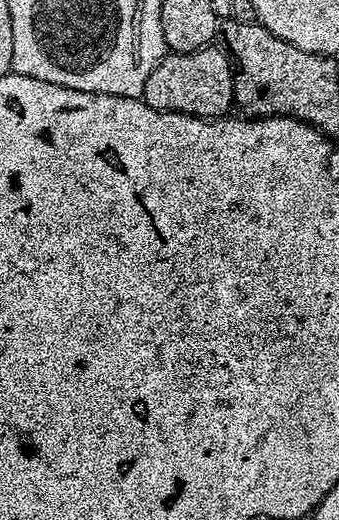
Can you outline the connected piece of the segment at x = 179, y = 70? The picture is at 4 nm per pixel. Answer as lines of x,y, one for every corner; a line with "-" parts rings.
206,46
190,52
169,52
151,70
140,99
160,112
221,118
233,103
233,65
220,47

